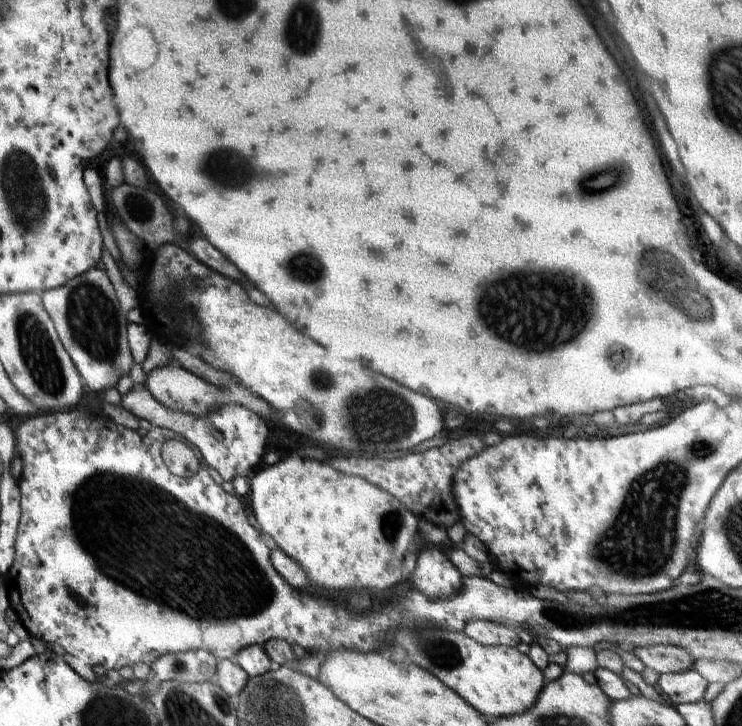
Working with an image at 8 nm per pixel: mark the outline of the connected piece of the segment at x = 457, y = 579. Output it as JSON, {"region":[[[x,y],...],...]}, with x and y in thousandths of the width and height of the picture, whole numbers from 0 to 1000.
{"region":[[[584,752],[563,753],[562,778],[555,804],[582,826],[612,821],[623,810],[623,792],[597,760]]]}

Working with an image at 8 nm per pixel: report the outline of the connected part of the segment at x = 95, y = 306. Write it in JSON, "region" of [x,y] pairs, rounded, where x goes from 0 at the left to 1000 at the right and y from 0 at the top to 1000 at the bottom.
{"region":[[[131,368],[100,380],[78,397],[54,404],[59,430],[65,431],[86,482],[92,485],[105,515],[127,540],[156,533],[164,518],[175,515],[181,501],[171,467],[171,445],[146,379]]]}

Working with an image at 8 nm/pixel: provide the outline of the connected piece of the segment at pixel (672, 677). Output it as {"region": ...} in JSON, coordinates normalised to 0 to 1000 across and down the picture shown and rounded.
{"region":[[[937,923],[918,927],[889,927],[887,945],[899,956],[899,964],[912,972],[947,964],[956,939]]]}

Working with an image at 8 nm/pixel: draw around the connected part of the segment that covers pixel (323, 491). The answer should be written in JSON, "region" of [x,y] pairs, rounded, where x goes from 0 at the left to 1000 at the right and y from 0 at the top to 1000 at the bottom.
{"region":[[[402,627],[391,628],[384,634],[377,632],[369,640],[350,640],[345,653],[341,658],[336,660],[336,672],[337,672],[337,689],[340,689],[340,702],[342,705],[342,711],[345,716],[349,719],[349,727],[353,733],[357,734],[361,744],[367,751],[371,751],[375,756],[380,758],[380,760],[385,762],[385,766],[391,766],[399,777],[404,777],[404,782],[412,788],[412,793],[418,796],[418,804],[420,807],[429,807],[429,810],[437,810],[437,813],[485,813],[485,810],[501,810],[501,813],[520,813],[520,810],[528,810],[536,799],[539,799],[539,788],[542,788],[542,775],[544,774],[546,763],[554,758],[558,752],[563,751],[565,744],[565,730],[563,730],[563,718],[565,712],[558,711],[558,707],[553,705],[542,691],[536,691],[531,683],[526,683],[526,680],[520,680],[515,672],[509,672],[509,669],[504,669],[504,667],[499,667],[491,658],[480,658],[480,656],[466,656],[466,653],[458,653],[458,650],[453,650],[453,647],[447,647],[442,639],[437,639],[435,636],[426,635],[423,632],[412,631],[412,634],[407,634],[407,629]]]}

